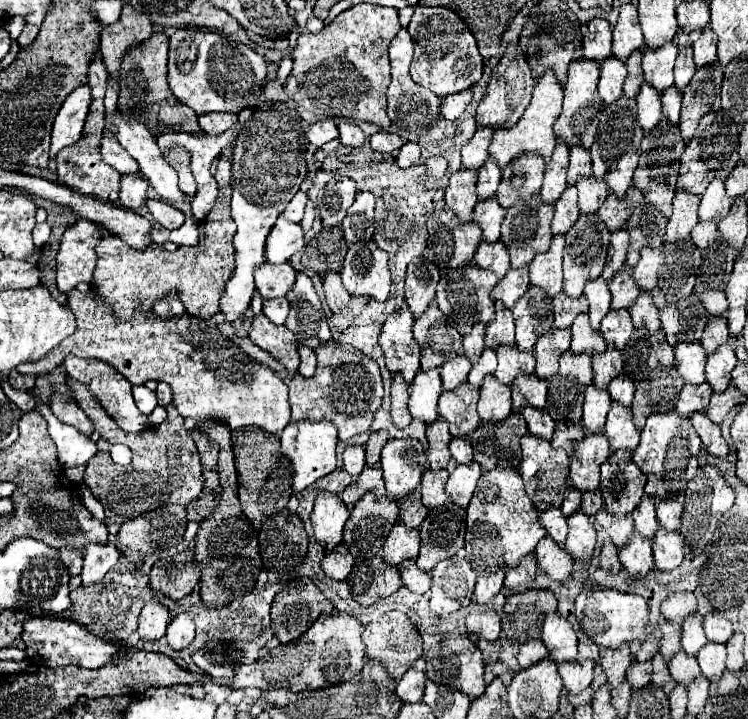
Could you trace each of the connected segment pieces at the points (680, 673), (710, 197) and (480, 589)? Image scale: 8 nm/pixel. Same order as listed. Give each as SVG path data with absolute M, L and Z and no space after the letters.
M680 648L680 652L674 654L674 660L668 666L670 666L670 674L674 676L676 684L680 682L682 686L688 686L694 680L694 676L700 674L696 656L688 656L682 648Z
M712 180L710 186L706 188L702 202L700 202L700 220L718 220L722 216L726 216L726 212L730 210L732 200L730 196L726 196L726 188L722 180Z
M498 568L496 572L480 574L476 580L474 596L480 604L486 604L502 590L502 586L504 586L504 568Z

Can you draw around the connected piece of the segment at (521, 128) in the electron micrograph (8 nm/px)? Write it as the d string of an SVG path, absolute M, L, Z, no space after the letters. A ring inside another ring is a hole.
M546 70L534 86L534 94L532 100L528 104L528 108L524 110L522 118L512 126L512 128L496 128L494 136L490 140L490 156L498 160L500 168L504 170L510 160L522 152L540 152L544 156L544 160L548 162L552 156L552 150L556 146L556 136L554 136L554 122L560 116L560 106L562 106L562 98L564 98L564 88L558 82L558 78L554 76L554 70Z

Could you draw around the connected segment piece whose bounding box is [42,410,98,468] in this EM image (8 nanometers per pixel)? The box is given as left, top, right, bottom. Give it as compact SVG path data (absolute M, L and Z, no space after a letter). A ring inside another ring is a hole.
M50 410L42 414L48 422L48 434L58 446L58 462L64 468L78 466L78 464L88 464L88 460L98 452L96 442L84 436L78 428L62 424Z

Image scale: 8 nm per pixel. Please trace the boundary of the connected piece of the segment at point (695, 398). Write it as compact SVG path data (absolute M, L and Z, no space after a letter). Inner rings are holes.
M706 382L684 384L678 404L676 404L676 410L680 416L692 416L694 412L706 412L710 396L712 396L712 388Z

